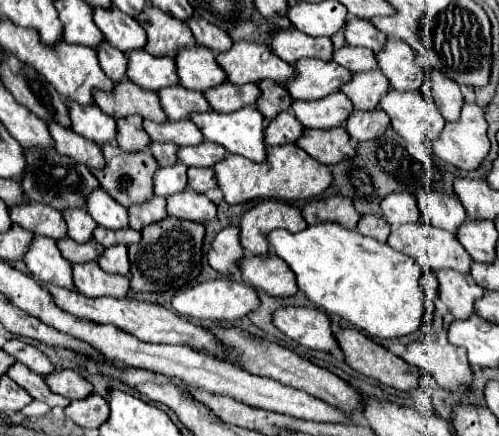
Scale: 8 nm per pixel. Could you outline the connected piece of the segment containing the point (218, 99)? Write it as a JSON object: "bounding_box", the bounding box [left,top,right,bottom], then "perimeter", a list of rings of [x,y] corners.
{"bounding_box":[204,82,260,112],"perimeter":[[[222,82],[216,88],[204,92],[206,100],[210,102],[212,110],[216,112],[236,112],[244,106],[254,106],[260,98],[260,88],[256,84],[234,86],[230,82]]]}

